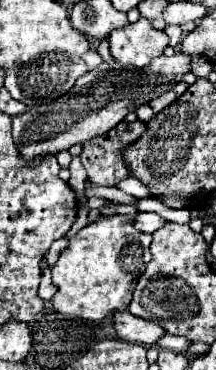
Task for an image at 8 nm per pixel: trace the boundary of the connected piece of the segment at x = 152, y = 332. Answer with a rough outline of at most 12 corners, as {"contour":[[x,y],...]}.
{"contour":[[128,310],[114,314],[120,340],[154,346],[164,334],[158,324]]}

